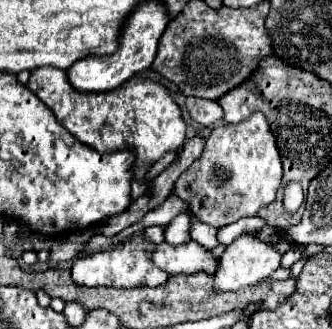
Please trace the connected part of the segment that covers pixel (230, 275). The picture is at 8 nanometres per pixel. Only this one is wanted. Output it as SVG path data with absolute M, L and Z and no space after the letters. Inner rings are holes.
M240 235L220 257L214 291L238 291L264 281L280 267L280 253L252 235Z

